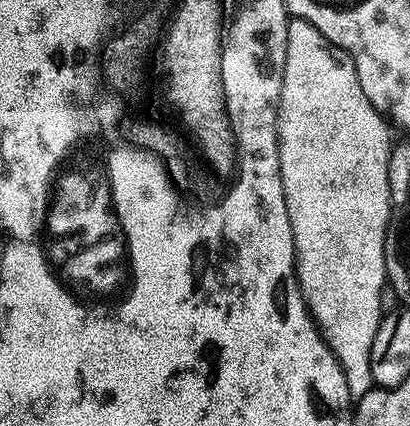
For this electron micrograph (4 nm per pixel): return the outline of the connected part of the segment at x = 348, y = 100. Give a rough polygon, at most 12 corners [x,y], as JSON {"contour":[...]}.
{"contour":[[287,23],[279,176],[308,311],[352,399],[387,282],[388,119]]}

